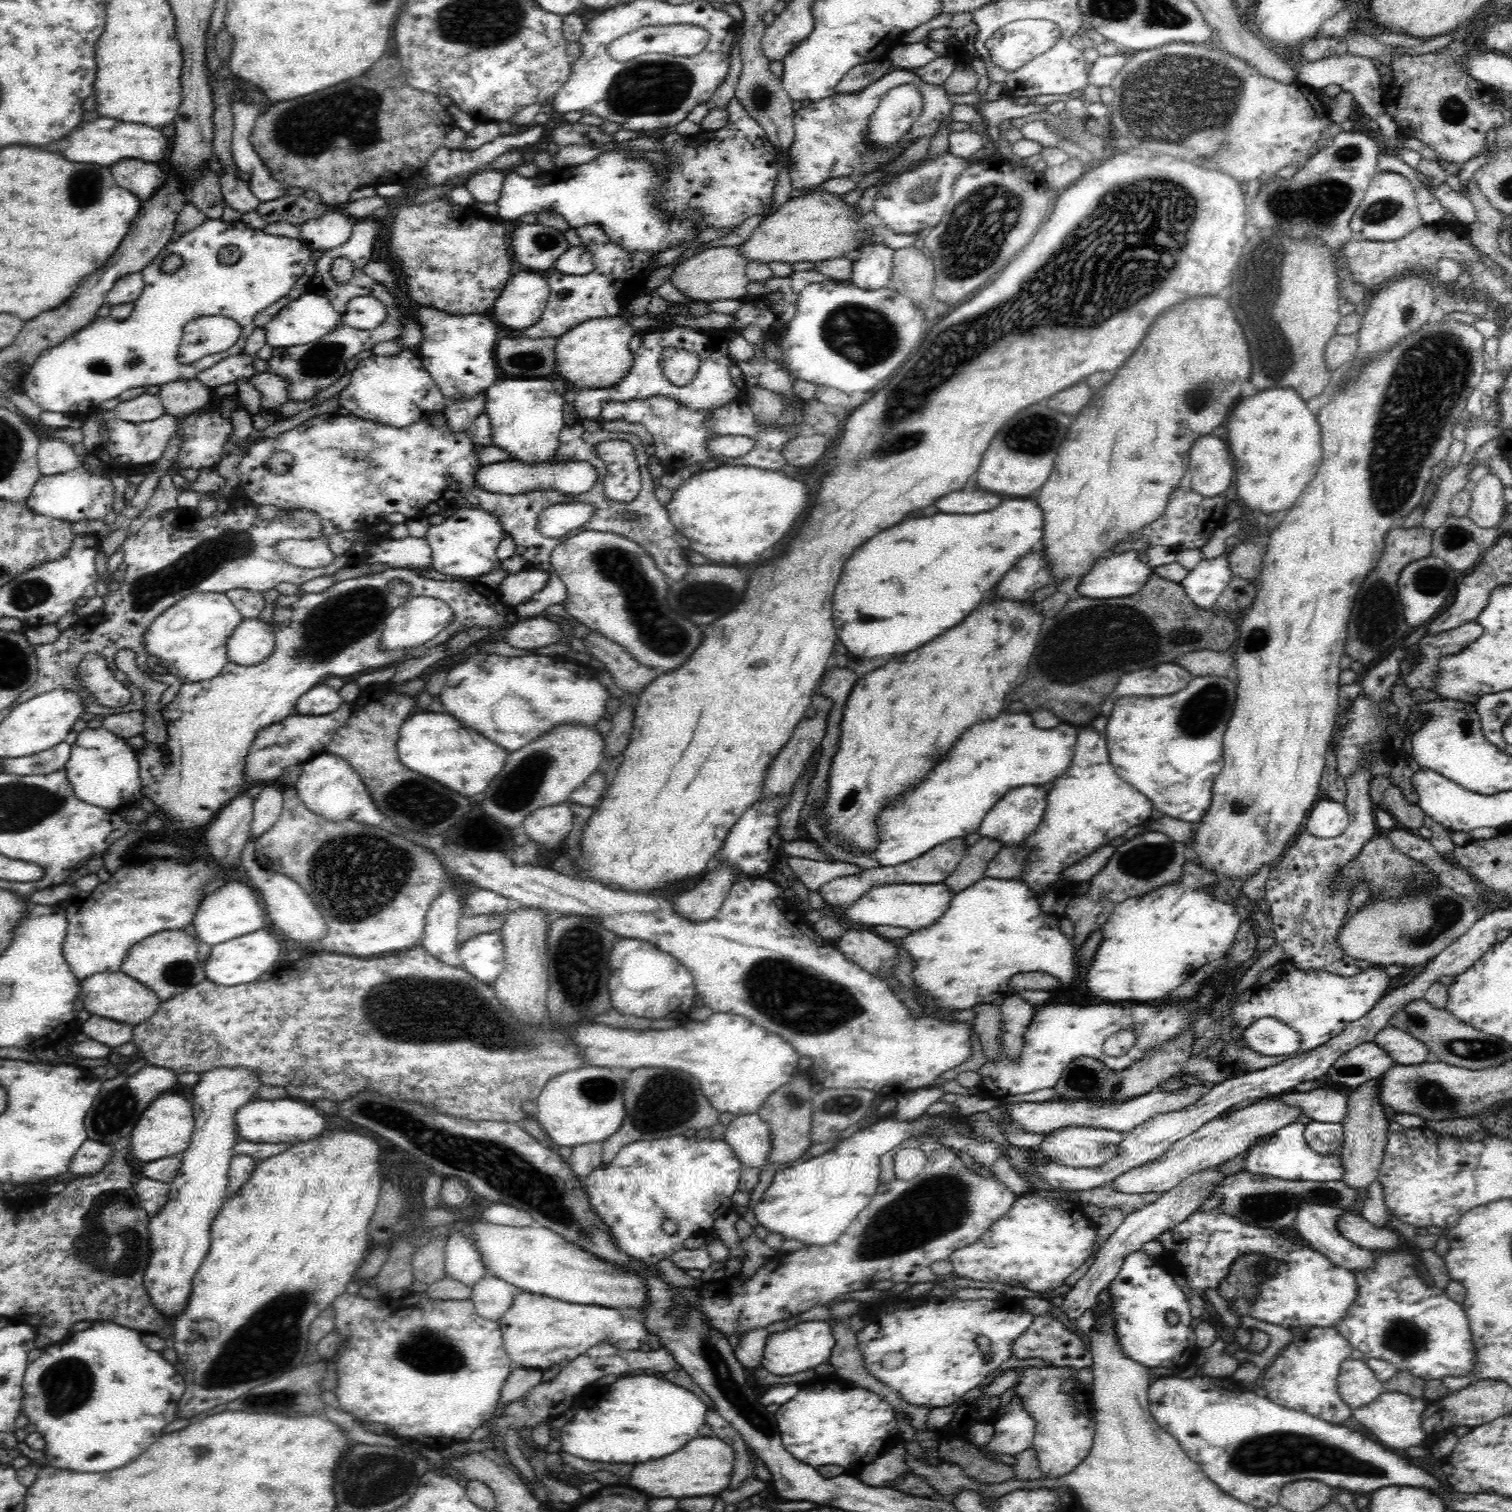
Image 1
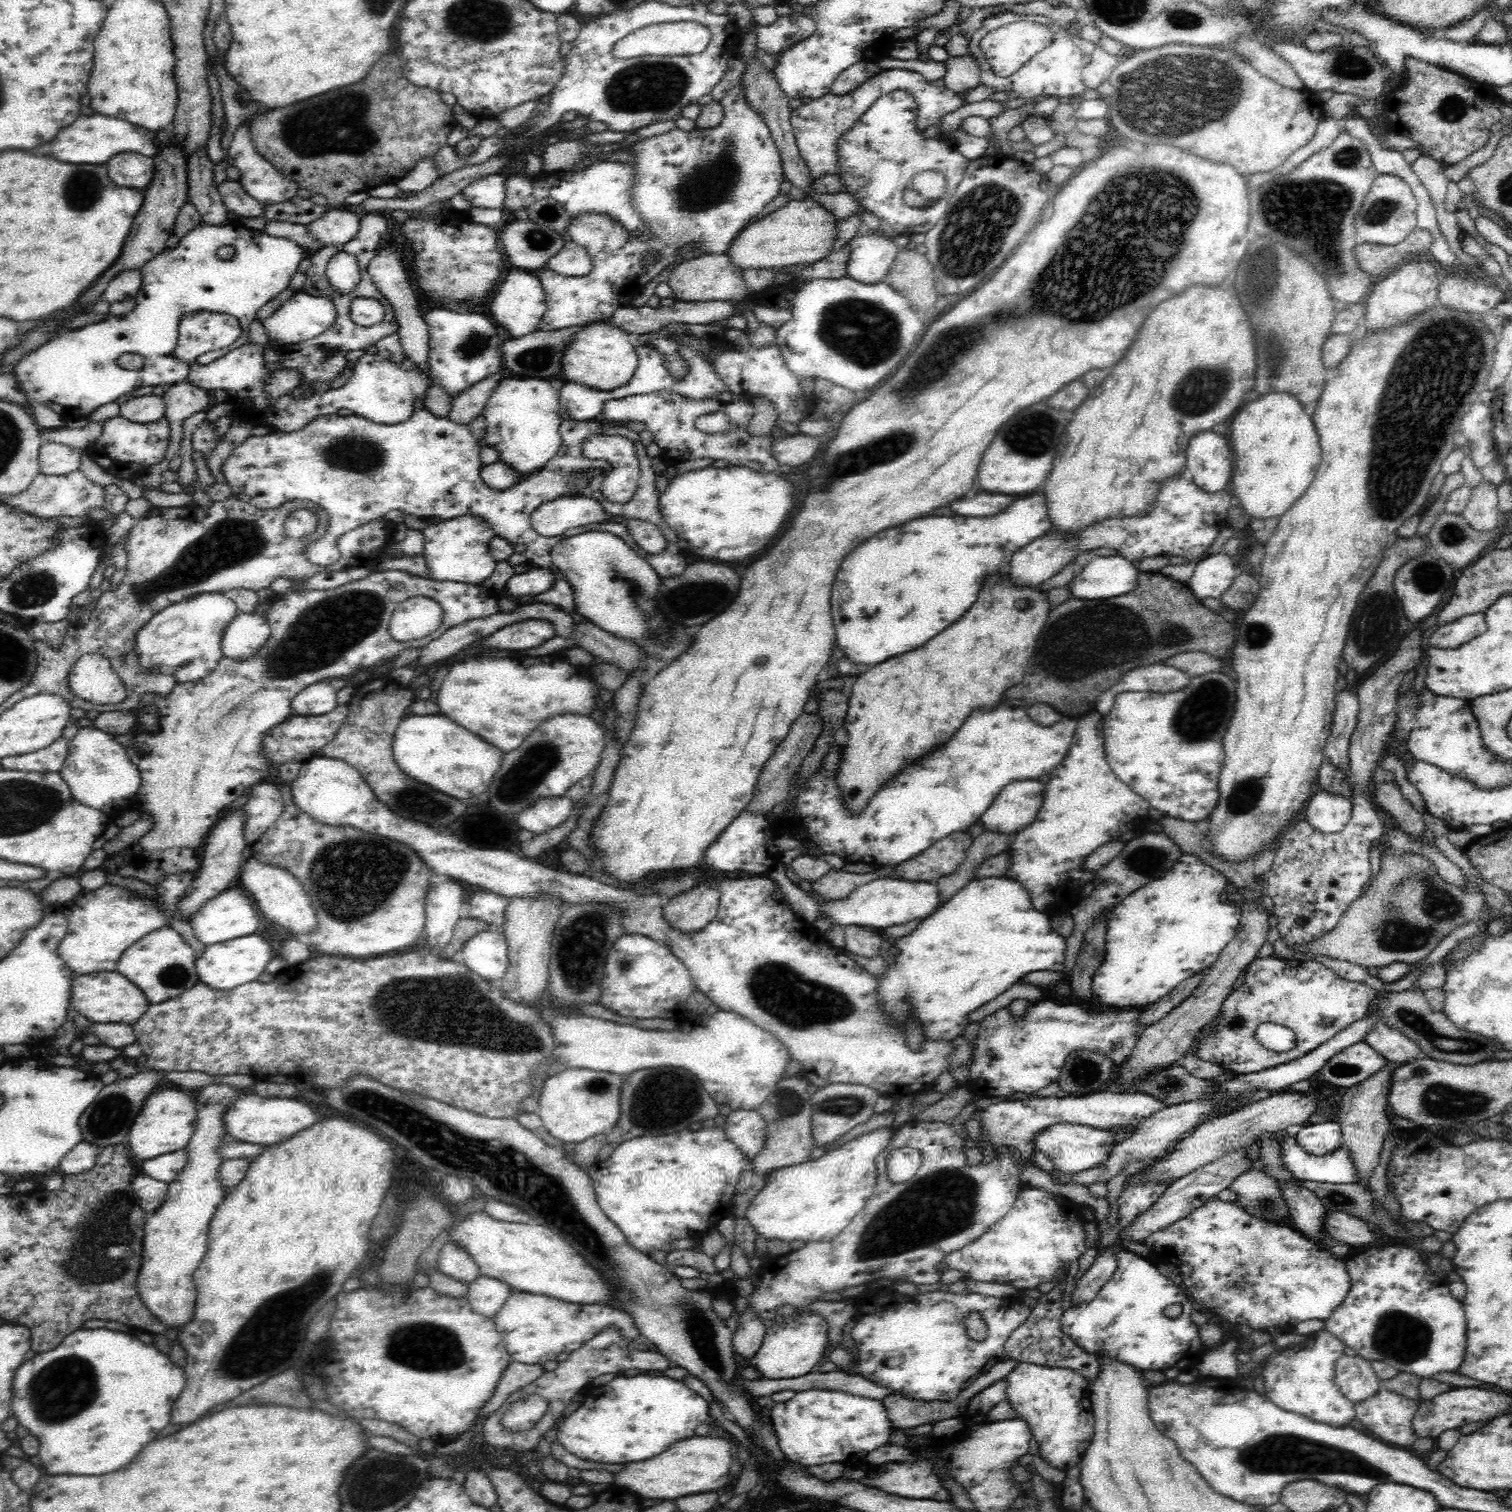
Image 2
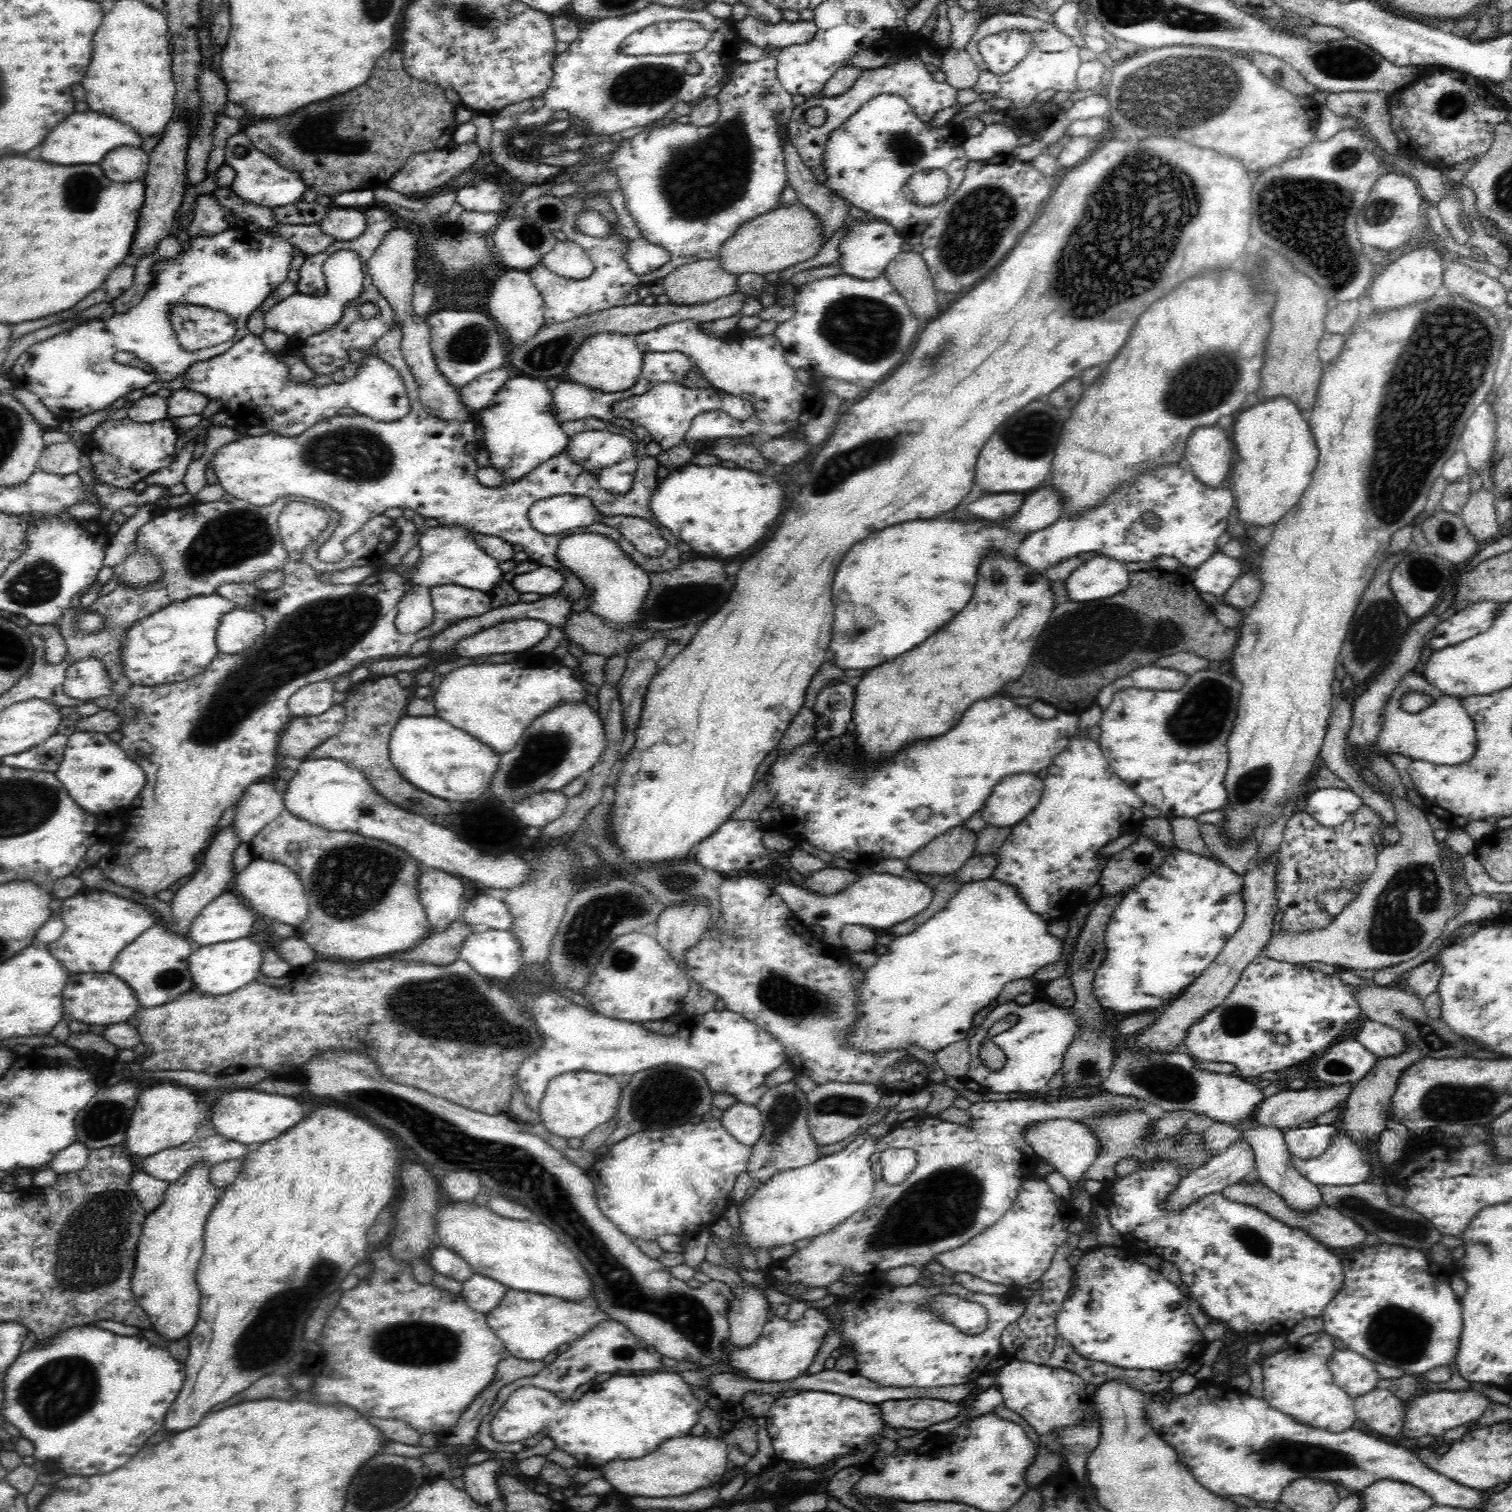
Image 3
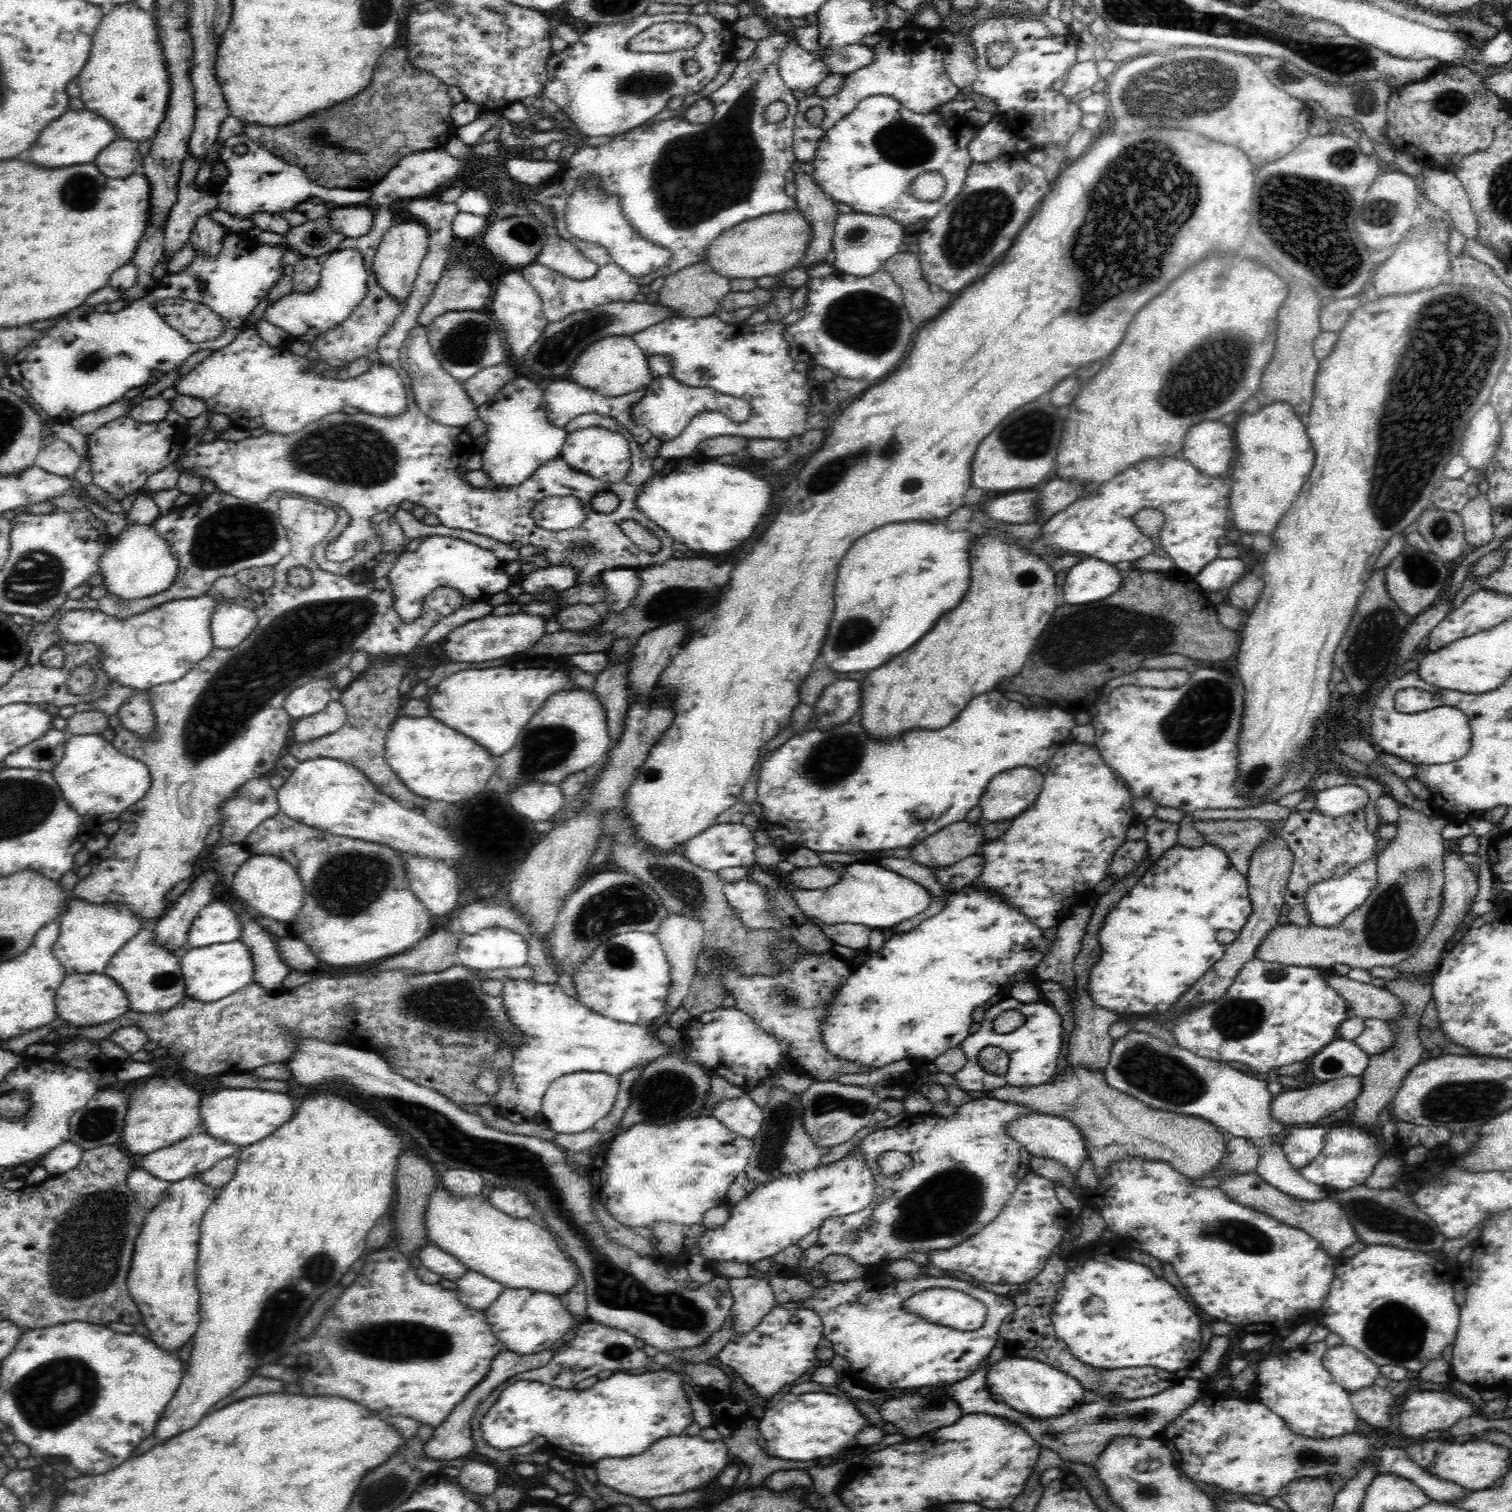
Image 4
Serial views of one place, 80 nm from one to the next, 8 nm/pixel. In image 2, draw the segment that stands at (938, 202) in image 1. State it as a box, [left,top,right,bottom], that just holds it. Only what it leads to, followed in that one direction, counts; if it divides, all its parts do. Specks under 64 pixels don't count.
[839,90,969,236]

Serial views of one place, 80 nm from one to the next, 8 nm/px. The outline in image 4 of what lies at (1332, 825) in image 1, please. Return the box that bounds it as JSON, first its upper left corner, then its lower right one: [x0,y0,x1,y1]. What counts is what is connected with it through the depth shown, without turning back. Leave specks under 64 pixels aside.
[1312,784,1368,820]

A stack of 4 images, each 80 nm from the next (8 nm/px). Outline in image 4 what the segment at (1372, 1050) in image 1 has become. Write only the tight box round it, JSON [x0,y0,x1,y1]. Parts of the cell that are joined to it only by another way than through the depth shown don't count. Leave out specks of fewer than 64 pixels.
[1312,1038,1370,1082]

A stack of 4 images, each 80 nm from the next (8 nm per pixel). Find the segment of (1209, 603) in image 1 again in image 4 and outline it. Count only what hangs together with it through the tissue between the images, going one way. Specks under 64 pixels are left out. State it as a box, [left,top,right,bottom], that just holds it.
[1194,556,1244,594]

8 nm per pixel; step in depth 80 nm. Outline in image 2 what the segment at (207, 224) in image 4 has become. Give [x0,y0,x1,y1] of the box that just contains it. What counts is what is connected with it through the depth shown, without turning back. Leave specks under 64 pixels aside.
[187,149,229,224]

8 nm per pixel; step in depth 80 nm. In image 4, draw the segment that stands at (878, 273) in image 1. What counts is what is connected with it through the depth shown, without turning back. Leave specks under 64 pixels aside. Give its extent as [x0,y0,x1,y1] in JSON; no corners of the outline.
[832,213,905,277]

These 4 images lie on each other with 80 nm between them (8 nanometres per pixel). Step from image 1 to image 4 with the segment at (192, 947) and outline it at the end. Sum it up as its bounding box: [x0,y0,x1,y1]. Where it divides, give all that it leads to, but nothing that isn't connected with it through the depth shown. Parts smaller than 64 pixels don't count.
[105,930,189,1012]

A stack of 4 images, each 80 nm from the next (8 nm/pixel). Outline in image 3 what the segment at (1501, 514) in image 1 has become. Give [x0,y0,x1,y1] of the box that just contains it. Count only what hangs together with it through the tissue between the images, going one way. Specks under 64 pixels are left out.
[1460,487,1498,540]

